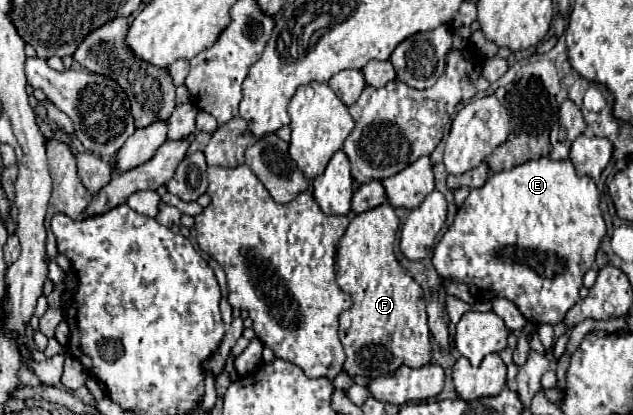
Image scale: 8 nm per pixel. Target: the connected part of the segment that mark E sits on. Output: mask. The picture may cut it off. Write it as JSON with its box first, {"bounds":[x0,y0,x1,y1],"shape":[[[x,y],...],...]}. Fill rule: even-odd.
{"bounds":[433,157,607,325],"shape":[[[539,157],[535,161],[527,161],[519,167],[513,167],[509,171],[501,171],[495,173],[483,187],[471,189],[469,197],[465,199],[465,203],[457,209],[453,223],[449,225],[447,233],[441,237],[441,241],[435,245],[433,249],[433,267],[435,271],[443,277],[443,279],[453,279],[459,283],[465,283],[469,287],[469,293],[477,299],[477,301],[489,301],[489,299],[497,299],[497,297],[505,297],[511,303],[515,303],[519,307],[519,311],[525,315],[527,321],[531,321],[533,325],[555,325],[559,321],[563,321],[565,313],[579,301],[579,287],[583,285],[583,275],[593,267],[595,263],[595,253],[599,249],[601,239],[605,237],[607,227],[599,209],[599,191],[595,187],[595,181],[591,177],[579,177],[573,169],[571,161],[553,161],[549,157]]]}

